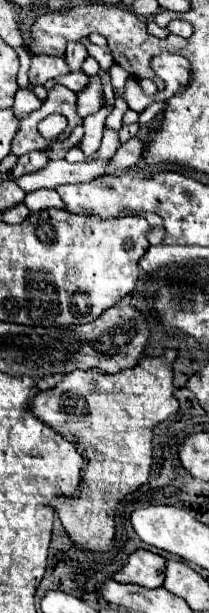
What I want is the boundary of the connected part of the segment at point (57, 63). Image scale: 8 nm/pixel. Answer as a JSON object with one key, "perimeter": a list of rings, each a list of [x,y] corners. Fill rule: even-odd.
{"perimeter":[[[31,55],[31,69],[29,69],[29,83],[43,85],[47,79],[55,79],[67,73],[65,59],[55,59],[51,55]]]}

